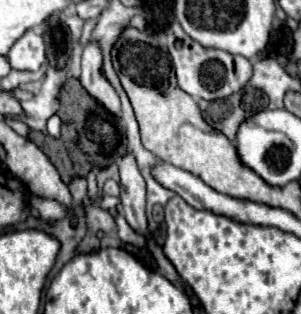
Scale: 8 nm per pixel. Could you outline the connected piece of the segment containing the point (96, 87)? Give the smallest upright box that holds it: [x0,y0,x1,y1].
[80,40,120,116]

